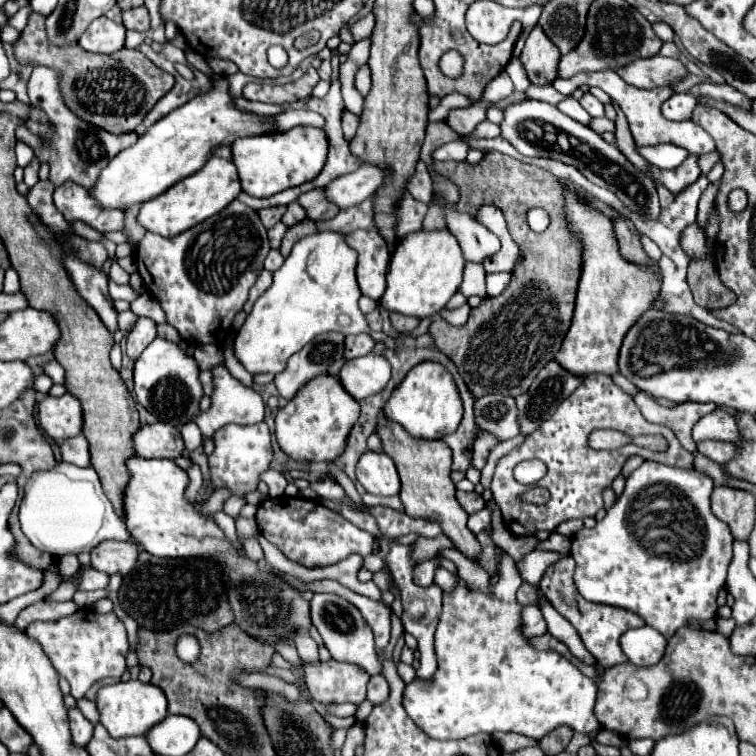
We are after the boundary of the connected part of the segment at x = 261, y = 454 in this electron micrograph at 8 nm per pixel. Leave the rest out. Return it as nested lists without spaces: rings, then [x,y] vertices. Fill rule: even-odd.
[[[267,423],[245,425],[245,427],[225,425],[213,435],[213,443],[215,443],[215,449],[209,455],[209,471],[211,471],[209,489],[211,493],[215,493],[217,489],[229,489],[231,497],[225,501],[223,511],[231,517],[237,517],[241,507],[247,505],[245,495],[257,489],[261,481],[261,473],[265,473],[275,459],[273,447],[271,447],[271,433],[269,433]]]

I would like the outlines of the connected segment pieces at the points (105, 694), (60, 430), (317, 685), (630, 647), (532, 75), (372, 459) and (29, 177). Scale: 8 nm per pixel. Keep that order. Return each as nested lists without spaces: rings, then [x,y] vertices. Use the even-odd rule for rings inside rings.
[[[121,681],[115,685],[101,687],[95,703],[101,713],[101,725],[105,725],[109,735],[115,739],[129,737],[129,735],[145,735],[153,725],[161,723],[167,717],[165,693],[161,693],[161,689],[157,689],[153,683]]]
[[[65,393],[61,397],[47,395],[39,403],[39,423],[53,439],[67,439],[81,433],[83,409],[77,397]]]
[[[313,661],[303,665],[311,697],[323,705],[363,703],[367,697],[369,673],[351,663]]]
[[[649,625],[629,629],[621,635],[621,649],[637,667],[651,667],[659,663],[667,647],[667,639]]]
[[[537,25],[523,47],[521,61],[527,69],[527,75],[531,83],[535,85],[547,85],[557,77],[557,61],[561,53],[553,41],[549,41],[543,33],[543,29]]]
[[[365,451],[357,463],[357,481],[377,497],[395,497],[401,491],[397,467],[385,453]]]
[[[33,157],[33,161],[25,167],[25,183],[27,183],[27,187],[33,187],[39,181],[39,165],[41,165],[41,161],[37,157]]]

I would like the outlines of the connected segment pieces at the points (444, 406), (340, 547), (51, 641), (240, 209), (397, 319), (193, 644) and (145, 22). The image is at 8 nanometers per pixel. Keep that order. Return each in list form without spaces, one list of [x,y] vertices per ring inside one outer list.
[[[425,361],[415,365],[399,383],[399,387],[395,387],[383,407],[383,415],[399,423],[409,435],[417,439],[443,439],[459,427],[463,417],[463,405],[449,371],[439,363]]]
[[[283,497],[273,503],[275,505],[265,503],[257,509],[257,527],[261,535],[271,541],[287,559],[297,561],[303,567],[325,567],[349,557],[351,553],[359,553],[365,557],[373,551],[375,537],[371,533],[365,533],[351,521],[345,521],[345,517],[333,513],[321,501],[309,501],[303,497]]]
[[[77,611],[69,617],[57,621],[35,621],[27,627],[27,635],[37,639],[51,659],[53,667],[65,677],[71,685],[71,695],[81,699],[93,683],[105,677],[119,679],[127,669],[127,653],[129,639],[125,625],[117,619],[115,613],[93,613],[93,611]]]
[[[235,199],[221,213],[205,219],[181,235],[161,237],[157,233],[147,233],[137,247],[137,267],[143,277],[149,277],[149,285],[145,285],[145,289],[149,287],[147,291],[161,303],[167,313],[167,323],[173,325],[185,341],[219,345],[223,343],[233,317],[243,309],[249,289],[257,281],[269,249],[267,229],[261,225],[257,211]]]
[[[391,313],[389,319],[391,319],[391,325],[395,327],[397,333],[411,333],[419,325],[419,319],[405,317],[405,315],[399,315],[399,313]]]
[[[181,635],[177,639],[177,645],[175,645],[175,651],[177,651],[177,657],[185,663],[195,663],[199,659],[199,653],[201,653],[201,647],[199,647],[199,639],[195,635]]]
[[[137,7],[137,9],[129,9],[123,11],[123,25],[127,29],[135,29],[135,31],[149,31],[149,13],[145,7]]]

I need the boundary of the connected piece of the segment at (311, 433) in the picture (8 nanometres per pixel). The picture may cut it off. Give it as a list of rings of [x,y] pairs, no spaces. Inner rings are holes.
[[[321,375],[313,377],[313,381],[309,381],[309,385],[305,385],[305,389],[297,393],[297,397],[293,397],[293,401],[279,409],[275,417],[275,433],[281,449],[289,457],[297,461],[305,459],[327,463],[341,455],[347,433],[357,421],[357,417],[359,403],[353,401],[353,397],[345,393],[345,389],[341,389],[341,381],[337,381],[337,377],[333,375]]]

